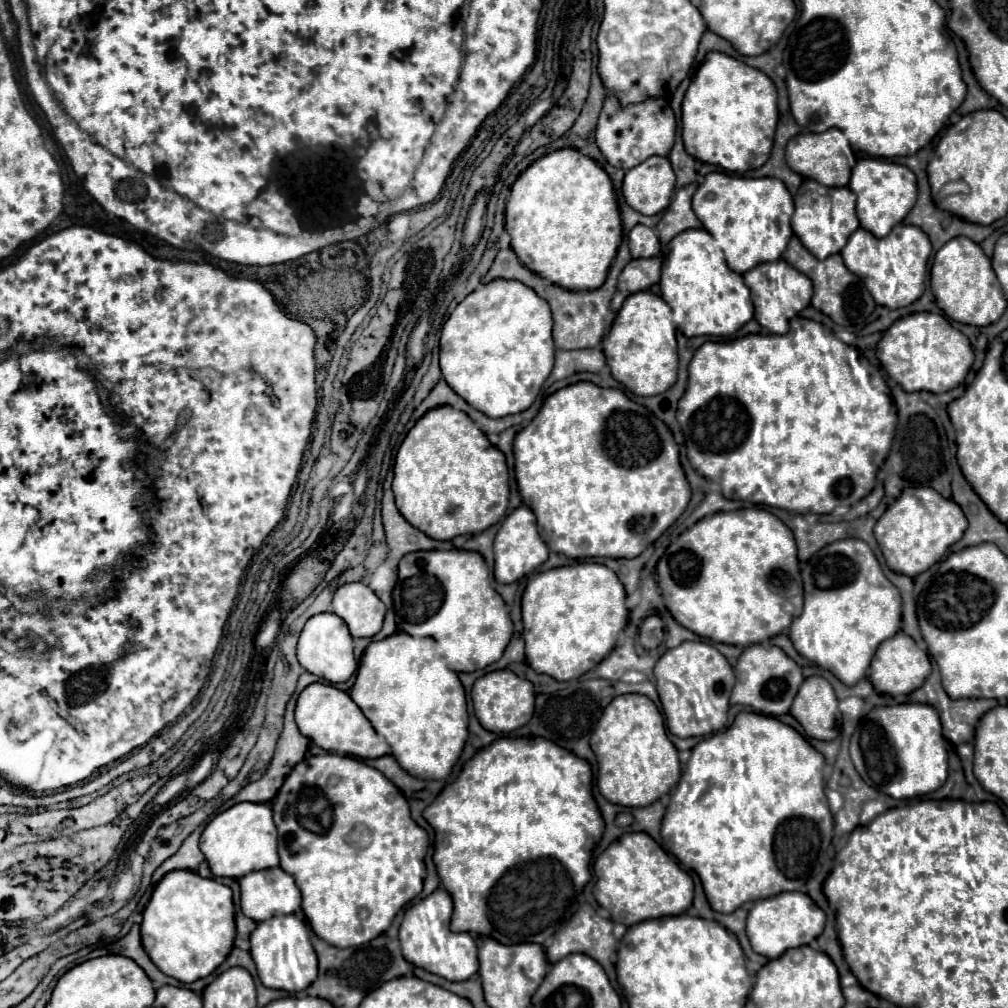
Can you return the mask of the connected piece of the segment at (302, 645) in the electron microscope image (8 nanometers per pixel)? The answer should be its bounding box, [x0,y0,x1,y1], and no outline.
[297,612,357,684]

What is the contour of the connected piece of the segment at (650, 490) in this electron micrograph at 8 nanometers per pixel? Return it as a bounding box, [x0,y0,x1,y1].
[513,382,691,558]

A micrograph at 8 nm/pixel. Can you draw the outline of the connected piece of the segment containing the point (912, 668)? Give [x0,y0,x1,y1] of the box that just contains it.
[869,632,931,696]

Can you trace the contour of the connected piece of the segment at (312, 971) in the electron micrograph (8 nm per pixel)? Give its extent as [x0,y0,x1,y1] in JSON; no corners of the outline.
[251,914,317,992]

